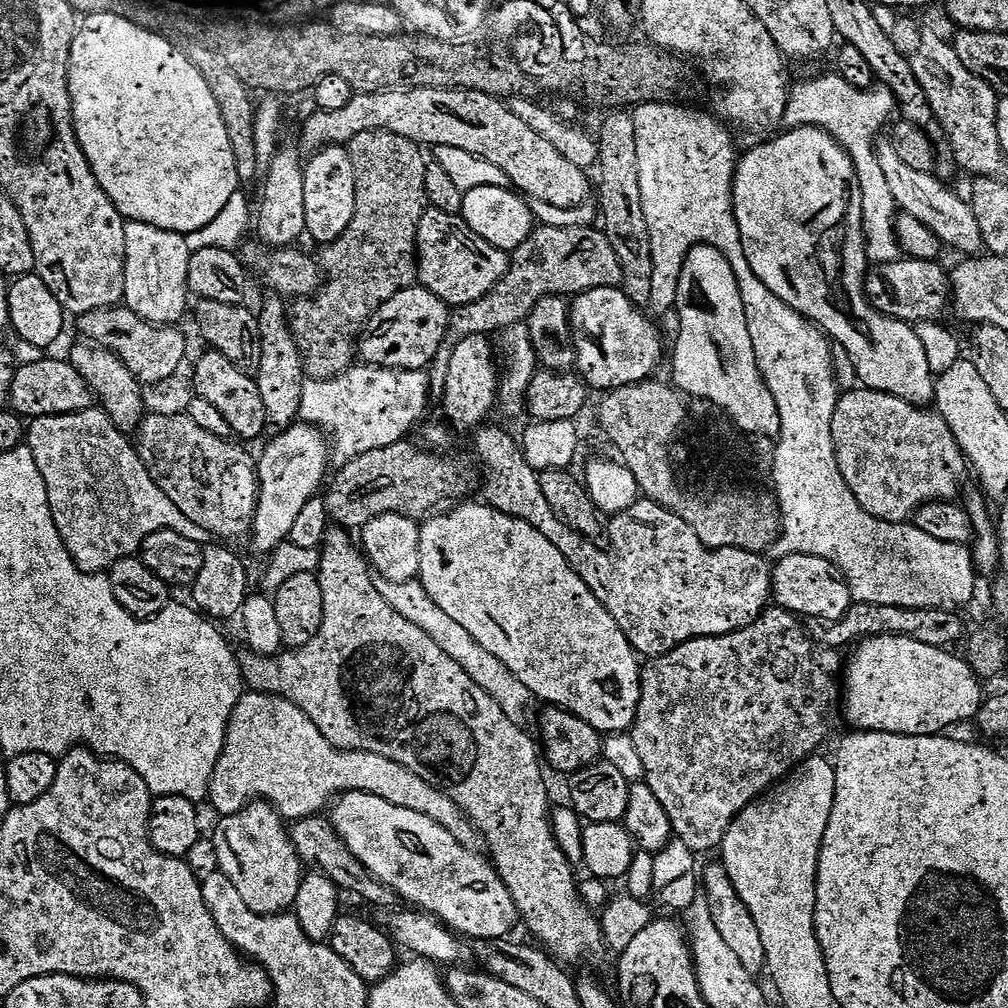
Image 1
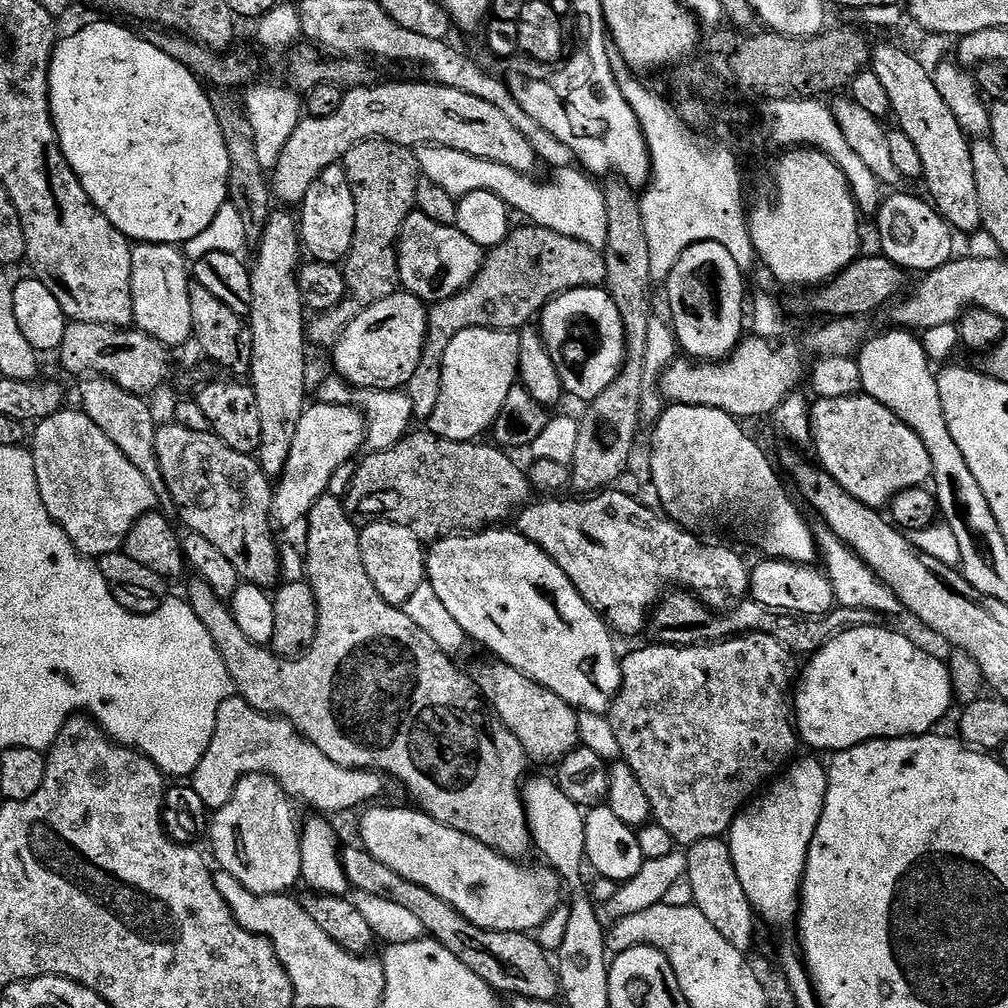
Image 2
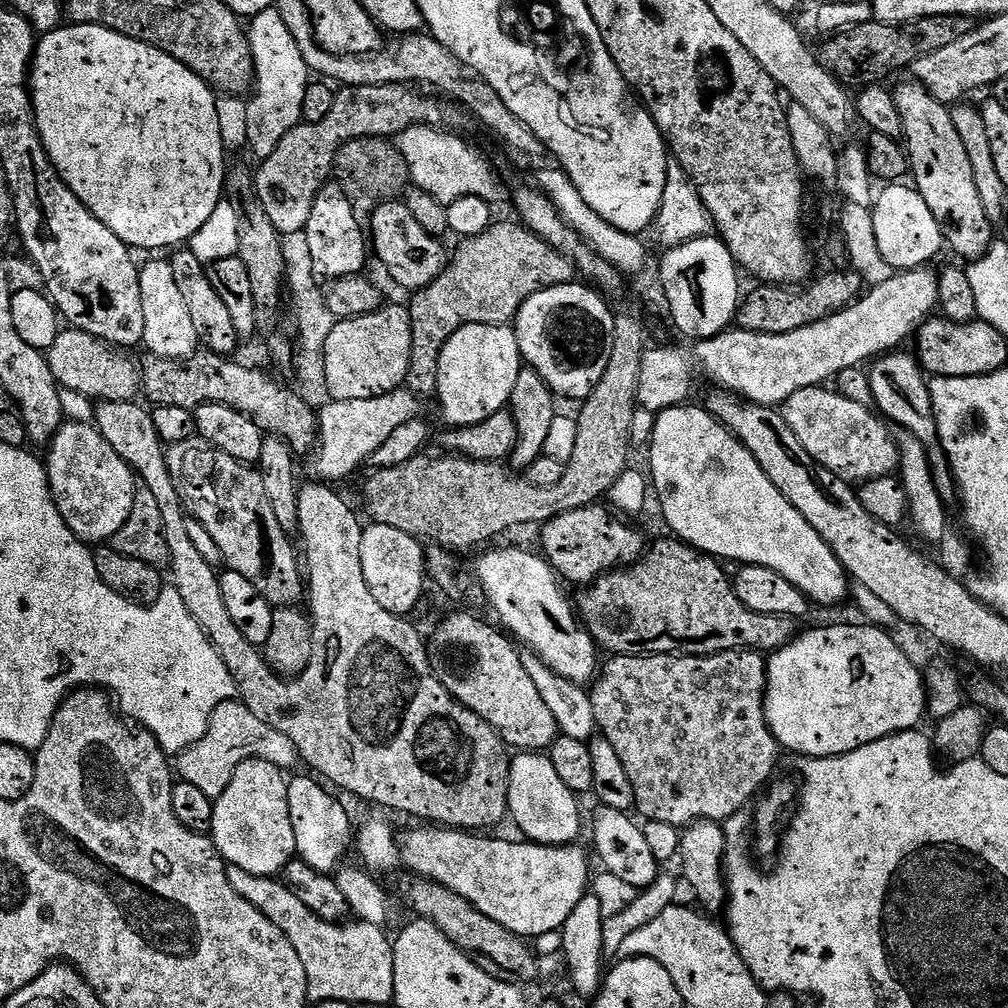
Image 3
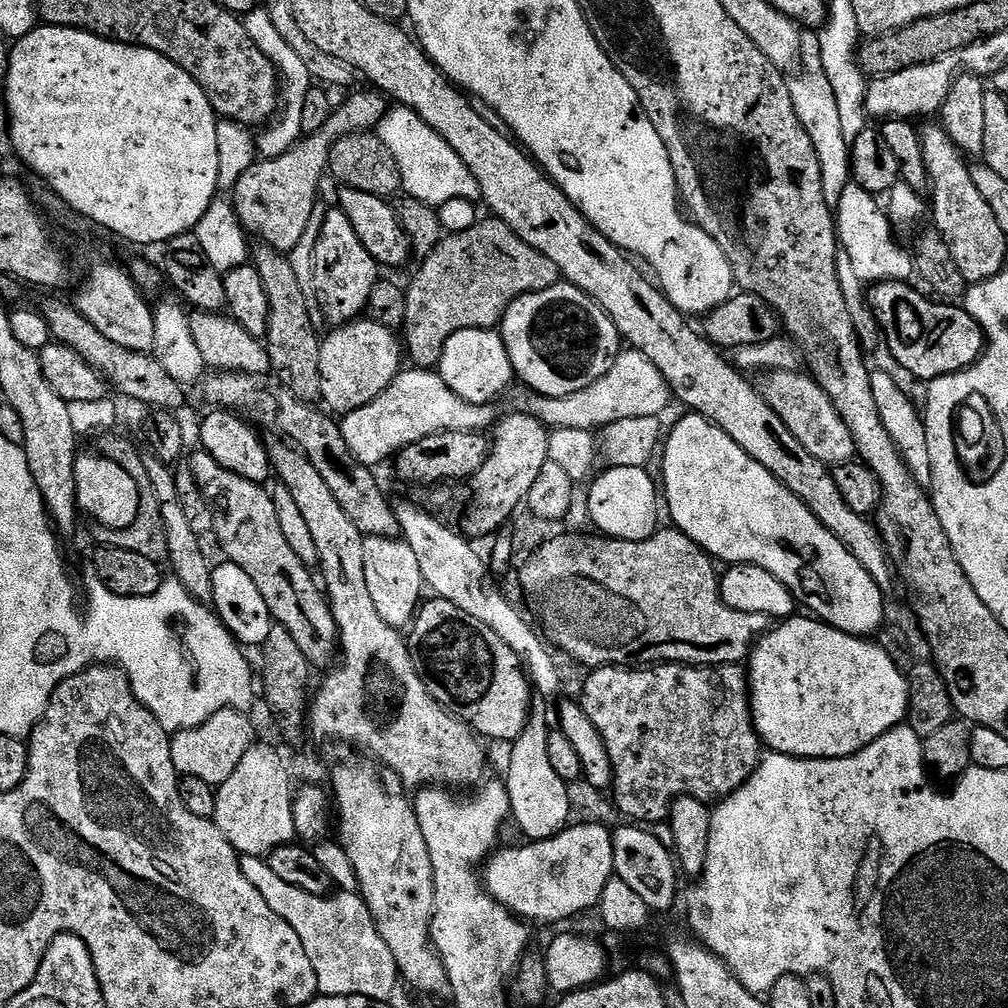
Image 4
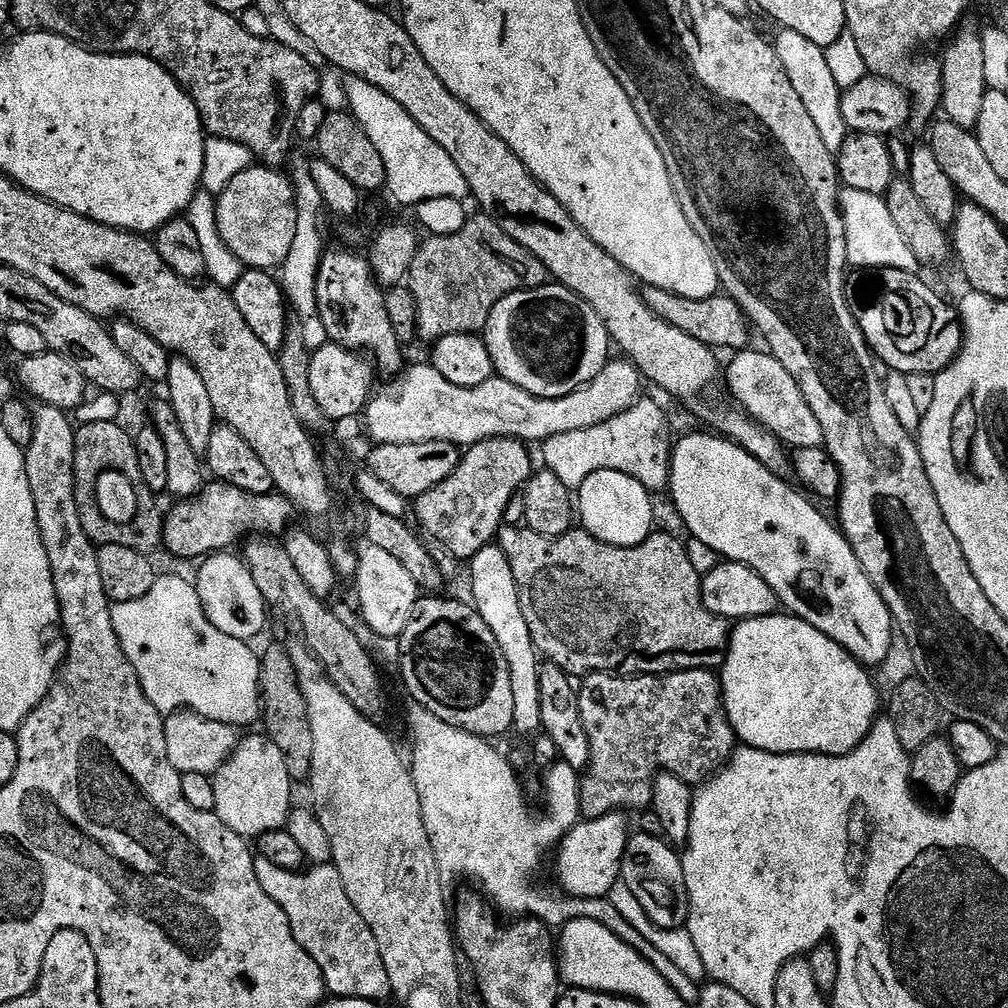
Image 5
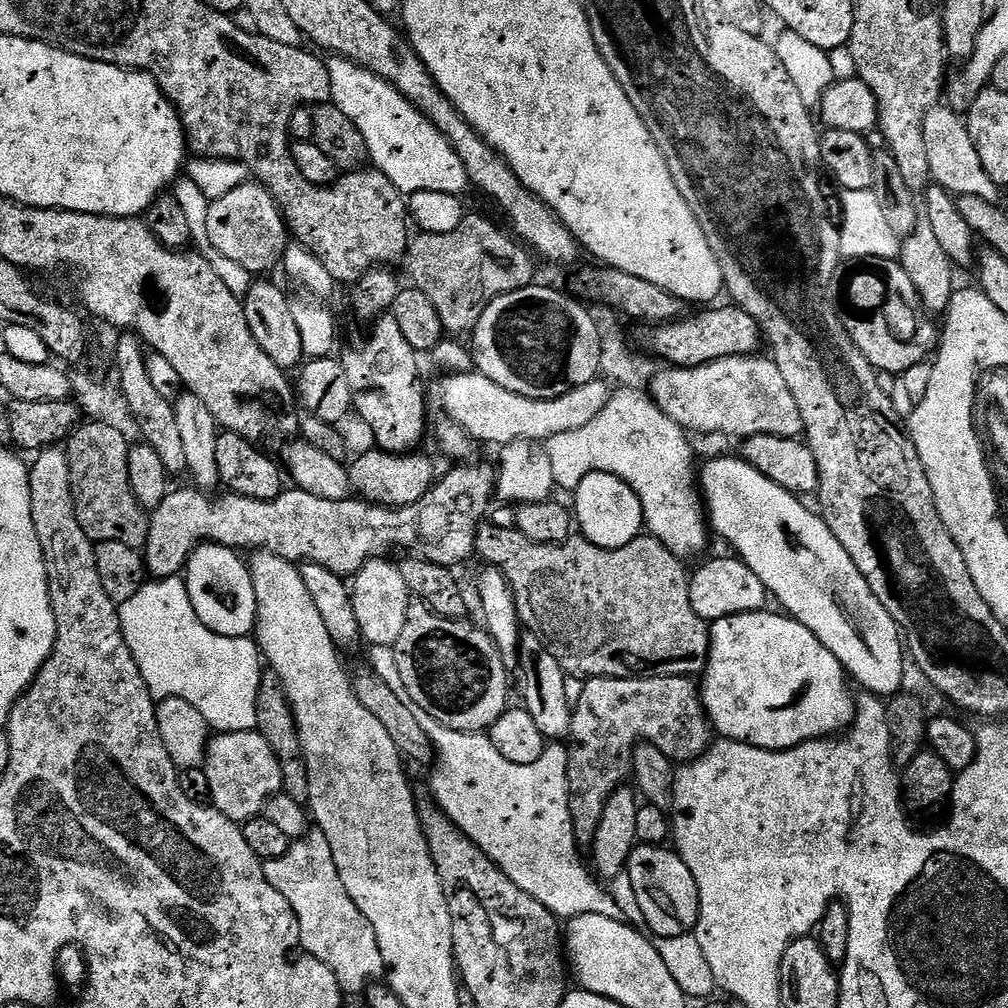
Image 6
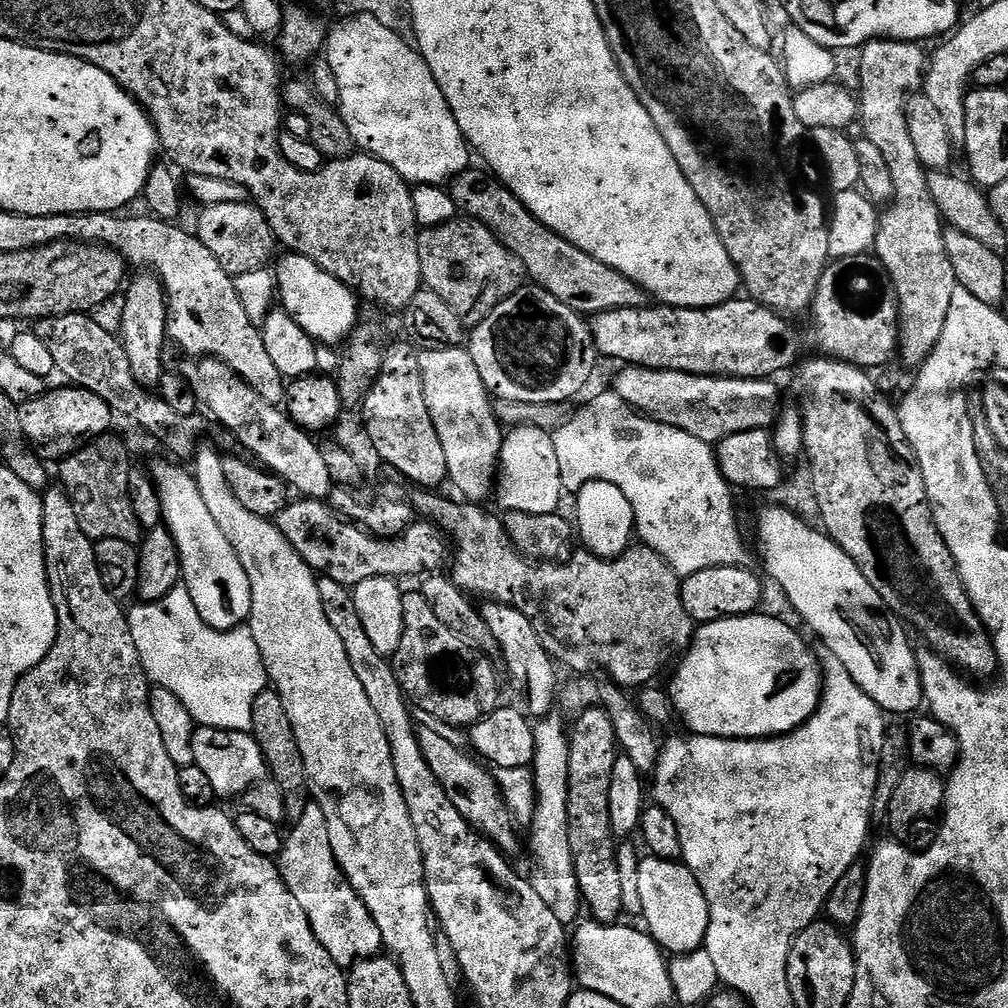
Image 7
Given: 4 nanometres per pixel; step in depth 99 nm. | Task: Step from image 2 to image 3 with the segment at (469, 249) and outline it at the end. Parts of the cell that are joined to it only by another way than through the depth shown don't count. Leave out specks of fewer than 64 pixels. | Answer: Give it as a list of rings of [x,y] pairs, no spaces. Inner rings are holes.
[[[399,199],[389,200],[386,204],[379,204],[376,211],[370,217],[370,248],[378,259],[384,263],[384,268],[388,271],[388,276],[400,288],[409,288],[409,293],[415,294],[421,288],[430,286],[432,282],[440,274],[450,259],[449,249],[444,249],[437,237],[426,234],[426,230],[422,230],[421,224],[414,219],[414,214],[410,214],[410,210],[406,210],[406,206]]]

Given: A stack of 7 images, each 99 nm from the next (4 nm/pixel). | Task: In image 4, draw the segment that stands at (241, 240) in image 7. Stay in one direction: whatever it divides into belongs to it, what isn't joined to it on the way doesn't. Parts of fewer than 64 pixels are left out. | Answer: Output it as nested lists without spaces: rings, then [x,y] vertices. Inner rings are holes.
[[[353,91],[353,96],[341,108],[339,106],[333,111],[320,132],[300,139],[289,152],[278,158],[257,159],[250,170],[236,180],[236,193],[232,196],[232,204],[236,207],[234,216],[249,237],[257,236],[261,245],[285,254],[294,250],[318,203],[316,191],[320,188],[320,179],[328,172],[328,155],[332,144],[350,132],[375,129],[390,107],[389,101],[379,91],[367,91]]]

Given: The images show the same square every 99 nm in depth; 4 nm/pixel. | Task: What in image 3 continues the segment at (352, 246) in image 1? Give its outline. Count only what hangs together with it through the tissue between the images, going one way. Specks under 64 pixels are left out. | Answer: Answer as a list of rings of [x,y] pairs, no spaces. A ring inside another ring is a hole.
[[[363,136],[343,144],[336,155],[334,180],[346,198],[350,198],[356,207],[356,215],[361,218],[371,217],[379,204],[397,199],[410,184],[408,167],[402,154],[391,139],[382,136]]]

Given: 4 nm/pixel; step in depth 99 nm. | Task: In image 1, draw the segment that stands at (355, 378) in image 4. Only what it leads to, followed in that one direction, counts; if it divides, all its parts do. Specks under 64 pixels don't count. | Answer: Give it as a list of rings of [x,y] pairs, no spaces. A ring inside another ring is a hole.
[[[419,286],[402,290],[398,294],[394,294],[394,298],[390,298],[390,302],[382,305],[364,325],[364,330],[361,332],[358,341],[359,359],[368,366],[395,368],[405,372],[427,369],[446,338],[449,315],[449,305],[444,304],[442,298],[430,294],[430,290]]]

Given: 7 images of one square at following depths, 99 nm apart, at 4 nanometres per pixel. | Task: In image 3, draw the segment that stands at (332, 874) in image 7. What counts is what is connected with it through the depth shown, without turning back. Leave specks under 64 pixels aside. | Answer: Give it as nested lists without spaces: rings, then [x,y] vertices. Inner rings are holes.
[[[229,867],[228,877],[234,890],[242,894],[255,908],[262,910],[286,938],[290,938],[290,946],[298,950],[298,958],[302,958],[302,966],[306,966],[306,978],[308,979],[308,999],[317,1005],[323,1006],[326,1002],[346,1002],[349,1006],[356,1004],[388,1004],[394,1001],[394,954],[392,953],[393,941],[388,940],[387,931],[373,924],[367,924],[365,920],[355,922],[341,922],[331,924],[318,918],[302,901],[294,898],[290,890],[279,879],[270,876],[255,876],[248,874],[241,868]]]

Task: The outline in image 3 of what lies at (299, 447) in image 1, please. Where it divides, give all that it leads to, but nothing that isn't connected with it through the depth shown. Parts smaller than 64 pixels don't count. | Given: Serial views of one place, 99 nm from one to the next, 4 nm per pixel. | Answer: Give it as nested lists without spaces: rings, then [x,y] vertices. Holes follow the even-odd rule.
[[[401,386],[395,392],[378,398],[366,398],[354,402],[338,400],[319,409],[320,431],[318,447],[314,452],[316,472],[320,475],[317,477],[324,482],[336,482],[332,480],[344,480],[351,472],[365,467],[366,462],[396,427],[421,415],[420,404],[422,404],[421,397],[409,392],[407,387]]]

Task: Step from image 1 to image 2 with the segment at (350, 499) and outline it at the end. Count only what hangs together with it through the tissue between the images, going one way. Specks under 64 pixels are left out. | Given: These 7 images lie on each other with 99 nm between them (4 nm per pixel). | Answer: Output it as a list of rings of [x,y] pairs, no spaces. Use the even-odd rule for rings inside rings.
[[[429,430],[413,431],[384,452],[368,452],[356,468],[348,493],[343,493],[344,509],[357,526],[390,522],[406,526],[422,542],[435,542],[456,533],[471,534],[489,526],[511,521],[533,499],[534,489],[511,460],[509,453],[495,443],[450,441]]]

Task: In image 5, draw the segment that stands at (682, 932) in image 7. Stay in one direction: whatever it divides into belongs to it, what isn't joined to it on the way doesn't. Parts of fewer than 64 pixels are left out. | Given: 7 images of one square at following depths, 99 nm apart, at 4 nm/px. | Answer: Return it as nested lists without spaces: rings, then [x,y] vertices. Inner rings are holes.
[[[632,834],[628,837],[626,852],[622,858],[620,867],[622,880],[630,888],[631,893],[638,902],[641,909],[651,918],[659,928],[683,928],[688,923],[688,897],[684,891],[684,865],[677,849],[669,844],[667,840],[659,836],[648,836],[643,834]]]

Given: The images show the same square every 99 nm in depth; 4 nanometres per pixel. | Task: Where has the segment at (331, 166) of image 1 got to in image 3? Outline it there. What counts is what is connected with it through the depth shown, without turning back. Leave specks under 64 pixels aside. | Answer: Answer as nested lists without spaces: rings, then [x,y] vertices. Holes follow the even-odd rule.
[[[329,182],[321,188],[316,195],[314,210],[310,210],[310,222],[306,222],[304,233],[307,243],[310,245],[311,257],[313,259],[313,274],[321,281],[337,280],[347,276],[359,276],[365,271],[364,267],[370,260],[370,244],[366,239],[366,228],[362,225],[361,217],[356,215],[356,207],[346,198],[346,194],[341,190],[339,184]]]

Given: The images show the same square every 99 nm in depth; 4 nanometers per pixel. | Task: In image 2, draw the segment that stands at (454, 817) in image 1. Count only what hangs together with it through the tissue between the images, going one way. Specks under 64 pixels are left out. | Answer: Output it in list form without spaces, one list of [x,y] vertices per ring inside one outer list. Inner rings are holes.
[[[233,694],[226,702],[222,702],[222,706],[218,706],[214,738],[210,738],[210,746],[206,746],[202,762],[198,762],[198,766],[192,771],[190,787],[194,790],[194,794],[198,794],[198,798],[202,798],[202,802],[209,810],[215,810],[230,802],[234,786],[238,786],[242,777],[250,774],[266,774],[274,777],[283,786],[289,798],[309,804],[313,808],[311,811],[316,814],[348,812],[359,804],[367,805],[369,802],[379,801],[376,799],[383,794],[386,783],[385,777],[379,772],[367,768],[343,768],[330,762],[330,758],[326,758],[326,754],[322,754],[318,746],[311,744],[289,720],[281,720],[269,713],[254,710],[254,706],[250,706],[242,697]]]

